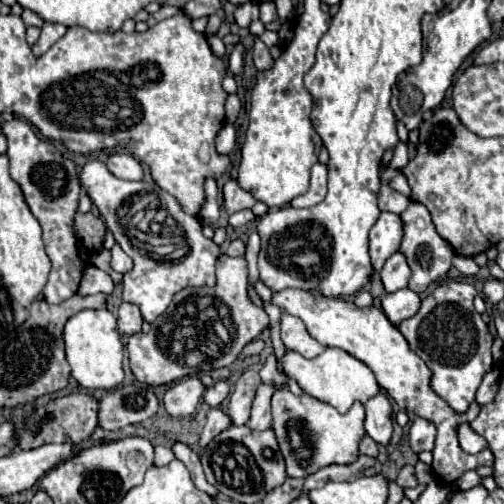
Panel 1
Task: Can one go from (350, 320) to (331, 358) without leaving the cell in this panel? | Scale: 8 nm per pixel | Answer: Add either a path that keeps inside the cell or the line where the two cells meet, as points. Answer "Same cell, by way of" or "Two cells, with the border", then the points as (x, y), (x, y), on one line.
Two cells, with the border (325, 348), (333, 347), (346, 351), (346, 353), (355, 357), (358, 361), (362, 361), (364, 365), (370, 367), (382, 391)

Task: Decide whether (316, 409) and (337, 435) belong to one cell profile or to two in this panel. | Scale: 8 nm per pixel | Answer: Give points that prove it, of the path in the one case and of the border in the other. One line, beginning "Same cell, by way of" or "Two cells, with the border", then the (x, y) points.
Same cell, by way of (324, 421)

